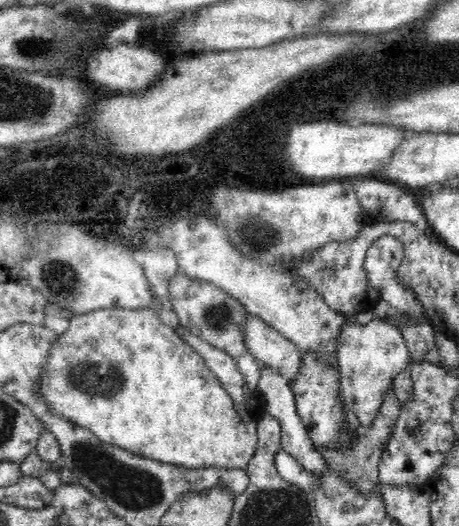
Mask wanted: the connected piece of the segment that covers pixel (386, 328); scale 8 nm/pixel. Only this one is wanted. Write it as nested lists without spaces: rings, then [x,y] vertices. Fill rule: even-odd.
[[[392,316],[389,320],[374,317],[365,325],[345,322],[338,335],[337,352],[345,409],[368,430],[383,405],[387,391],[393,387],[394,377],[412,362],[405,336],[392,321]]]

